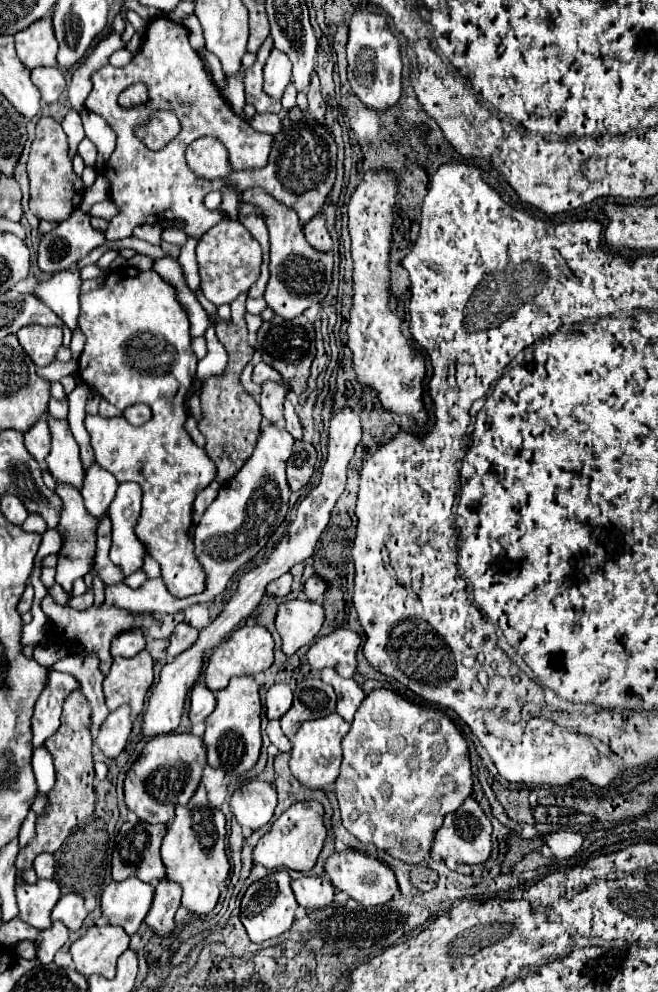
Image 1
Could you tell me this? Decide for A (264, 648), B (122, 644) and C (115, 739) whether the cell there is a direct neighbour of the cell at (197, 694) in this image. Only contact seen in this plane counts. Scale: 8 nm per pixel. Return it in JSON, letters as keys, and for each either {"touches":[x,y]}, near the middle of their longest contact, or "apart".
{"A":{"touches":[207,687]},"B":"apart","C":"apart"}

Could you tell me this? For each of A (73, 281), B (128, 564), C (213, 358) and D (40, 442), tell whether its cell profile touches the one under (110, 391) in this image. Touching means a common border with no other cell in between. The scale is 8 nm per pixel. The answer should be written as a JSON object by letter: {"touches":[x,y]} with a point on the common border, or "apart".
{"A":{"touches":[79,309]},"B":{"touches":[138,514]},"C":{"touches":[196,367]},"D":"apart"}

